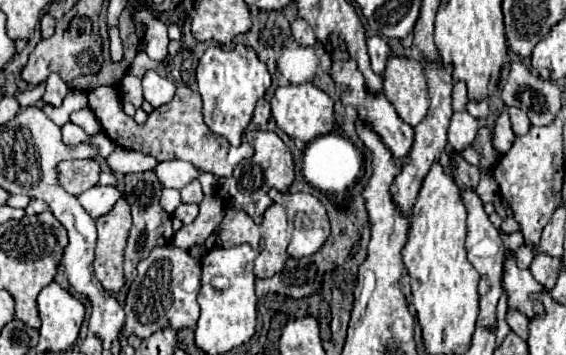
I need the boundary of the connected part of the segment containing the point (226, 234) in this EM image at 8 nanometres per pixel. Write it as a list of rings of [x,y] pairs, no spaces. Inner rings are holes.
[[[226,209],[222,223],[218,225],[222,247],[234,247],[242,243],[254,243],[260,239],[260,227],[250,219],[248,213],[238,209]]]

